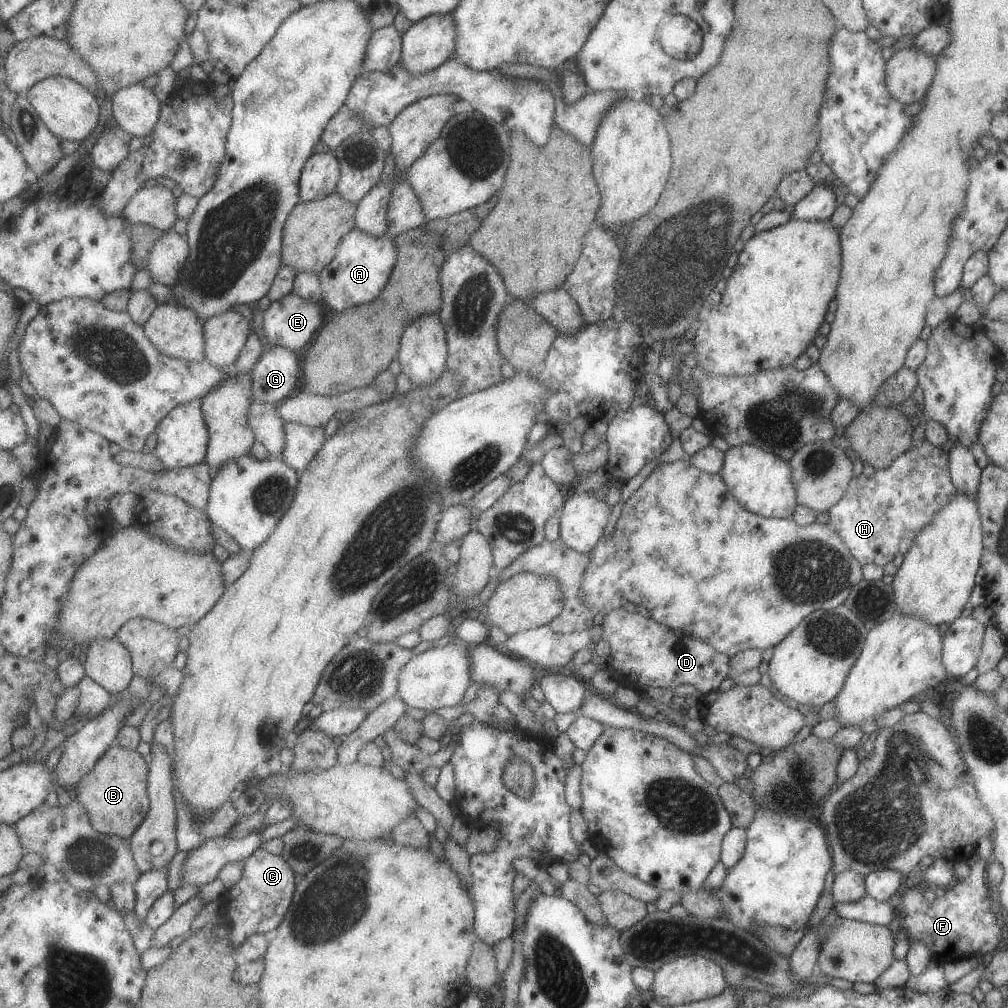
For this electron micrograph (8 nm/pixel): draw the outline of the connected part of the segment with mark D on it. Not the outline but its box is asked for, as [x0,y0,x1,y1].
[601,607,730,712]

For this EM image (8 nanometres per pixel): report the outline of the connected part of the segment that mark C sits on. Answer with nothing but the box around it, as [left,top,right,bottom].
[226,847,298,948]

